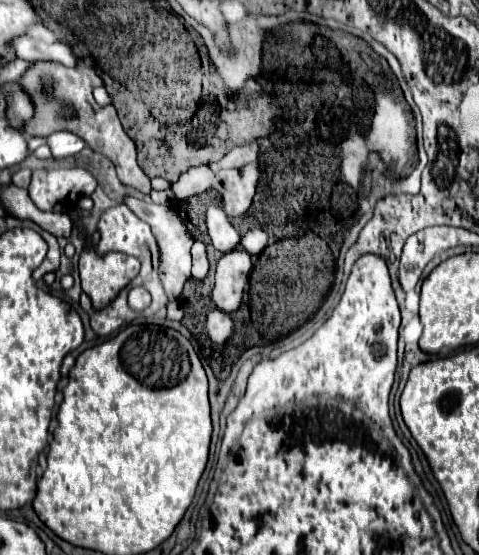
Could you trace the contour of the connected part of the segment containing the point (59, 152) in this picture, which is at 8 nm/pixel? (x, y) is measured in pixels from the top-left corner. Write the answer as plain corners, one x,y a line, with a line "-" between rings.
58,131
48,137
30,137
28,141
30,151
36,151
40,145
48,145
52,149
54,159
64,159
80,153
86,143
82,143
82,139
70,131

